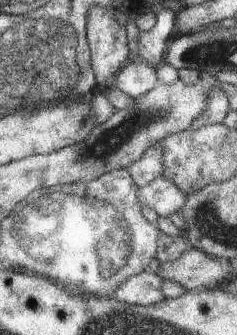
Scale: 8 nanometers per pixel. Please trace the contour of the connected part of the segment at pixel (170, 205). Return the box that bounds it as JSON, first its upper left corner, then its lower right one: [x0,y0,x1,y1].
[135,177,186,217]

